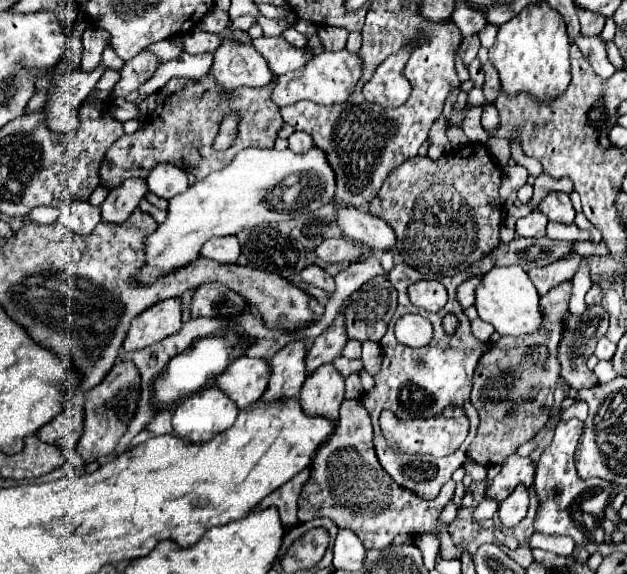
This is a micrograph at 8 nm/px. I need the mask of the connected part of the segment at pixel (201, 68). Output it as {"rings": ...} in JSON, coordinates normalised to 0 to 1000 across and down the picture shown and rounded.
{"rings":[[[289,92],[285,103],[266,106],[254,113],[254,127],[244,127],[244,134],[228,145],[222,152],[222,169],[215,176],[215,183],[222,186],[225,176],[234,166],[244,166],[247,159],[254,159],[273,134],[298,134],[298,138],[321,138],[340,106],[340,92],[321,92],[321,96],[301,96],[301,92]]]}

